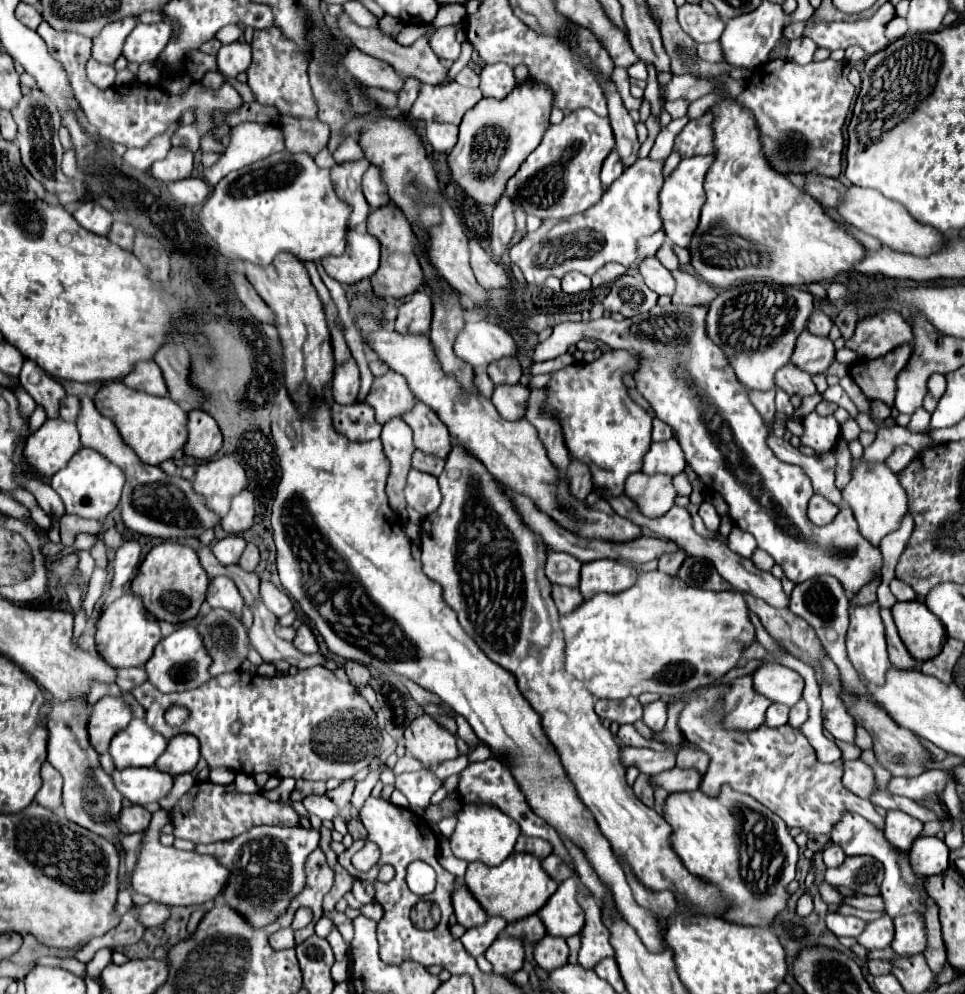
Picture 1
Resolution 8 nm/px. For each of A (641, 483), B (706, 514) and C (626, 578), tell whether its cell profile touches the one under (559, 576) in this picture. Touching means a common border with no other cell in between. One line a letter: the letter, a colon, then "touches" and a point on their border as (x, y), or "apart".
A: apart
B: apart
C: touches (580, 574)

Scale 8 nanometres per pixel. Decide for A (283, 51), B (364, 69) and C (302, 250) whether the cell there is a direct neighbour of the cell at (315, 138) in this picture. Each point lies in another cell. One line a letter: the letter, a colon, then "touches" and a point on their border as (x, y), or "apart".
A: touches (298, 117)
B: apart
C: touches (299, 152)

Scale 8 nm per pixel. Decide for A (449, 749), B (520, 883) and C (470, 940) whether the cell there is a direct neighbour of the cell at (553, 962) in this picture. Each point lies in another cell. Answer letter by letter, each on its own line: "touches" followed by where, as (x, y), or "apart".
A: apart
B: apart
C: apart

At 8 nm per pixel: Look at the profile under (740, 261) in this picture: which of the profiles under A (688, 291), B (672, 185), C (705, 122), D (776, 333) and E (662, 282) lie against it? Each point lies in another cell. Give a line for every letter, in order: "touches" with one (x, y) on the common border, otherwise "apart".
A: touches (704, 281)
B: touches (704, 200)
C: touches (712, 131)
D: touches (763, 281)
E: apart

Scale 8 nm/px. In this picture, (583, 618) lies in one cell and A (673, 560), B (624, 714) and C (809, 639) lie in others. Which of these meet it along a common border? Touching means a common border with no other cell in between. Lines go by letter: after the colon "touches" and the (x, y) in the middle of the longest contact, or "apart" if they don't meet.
A: touches (665, 572)
B: touches (628, 697)
C: touches (745, 602)

